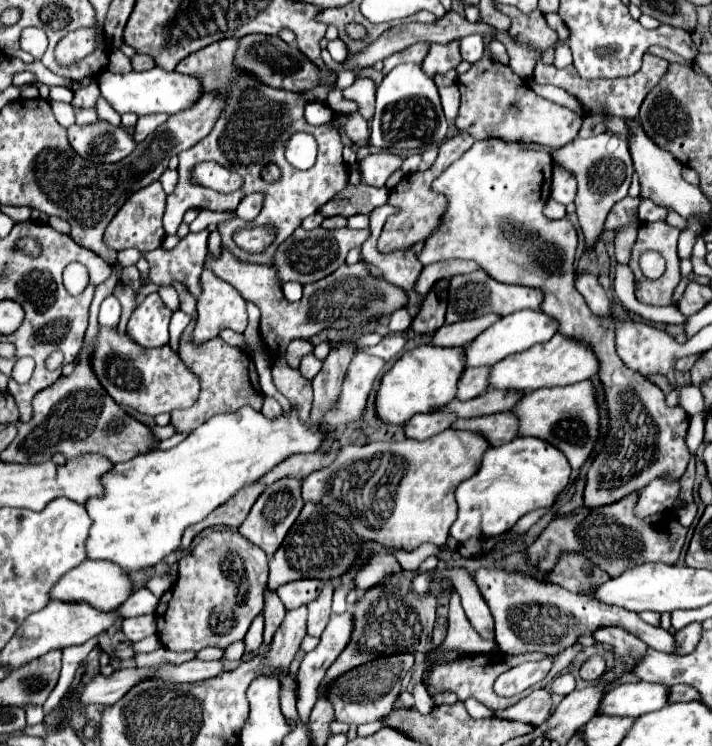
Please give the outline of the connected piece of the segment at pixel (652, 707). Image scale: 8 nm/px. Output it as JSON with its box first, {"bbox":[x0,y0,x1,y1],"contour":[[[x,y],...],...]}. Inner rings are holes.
{"bbox":[600,683,670,717],"contour":[[[624,683],[612,687],[600,705],[602,715],[628,715],[628,717],[640,717],[650,711],[658,711],[668,703],[670,687],[660,683]]]}

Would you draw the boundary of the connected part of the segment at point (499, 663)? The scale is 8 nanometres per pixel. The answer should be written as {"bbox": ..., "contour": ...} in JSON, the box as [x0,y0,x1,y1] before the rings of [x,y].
{"bbox":[432,651,543,711],"contour":[[[500,651],[488,653],[488,655],[464,655],[464,657],[460,657],[460,659],[456,659],[456,661],[436,665],[434,671],[432,671],[432,681],[434,681],[442,691],[454,693],[454,695],[458,697],[458,701],[466,701],[466,699],[474,697],[474,699],[478,699],[480,703],[484,703],[486,707],[490,707],[490,709],[494,709],[494,711],[496,711],[496,709],[506,709],[506,707],[514,705],[520,701],[520,699],[526,697],[526,695],[522,694],[521,697],[513,696],[510,698],[498,697],[498,695],[494,693],[494,689],[492,689],[496,677],[498,677],[500,673],[504,673],[504,671],[508,671],[508,669],[520,665],[520,663],[538,660],[538,656],[542,657],[543,655],[541,653],[539,654],[539,652],[504,655],[504,653],[500,653]]]}

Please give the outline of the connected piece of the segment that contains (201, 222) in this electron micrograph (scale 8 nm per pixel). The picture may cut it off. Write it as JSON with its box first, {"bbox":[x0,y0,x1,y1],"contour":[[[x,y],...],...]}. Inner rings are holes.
{"bbox":[190,211,236,233],"contour":[[[200,211],[198,217],[190,223],[190,231],[196,233],[196,231],[202,231],[206,229],[208,225],[212,223],[224,223],[228,219],[234,219],[236,215],[234,213],[216,213],[216,211]]]}

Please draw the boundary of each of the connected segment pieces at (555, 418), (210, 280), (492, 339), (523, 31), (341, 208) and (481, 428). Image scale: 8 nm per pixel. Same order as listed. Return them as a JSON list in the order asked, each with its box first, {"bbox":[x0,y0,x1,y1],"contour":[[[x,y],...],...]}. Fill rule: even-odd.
[{"bbox":[512,379,600,469],"contour":[[[590,379],[568,387],[550,387],[526,393],[520,399],[520,405],[516,405],[512,411],[520,415],[520,435],[538,437],[552,443],[566,455],[572,469],[580,469],[588,461],[600,437],[600,411],[596,389]]]},{"bbox":[192,271,246,345],"contour":[[[204,271],[200,277],[200,287],[198,321],[192,333],[194,345],[202,345],[212,337],[218,337],[218,333],[226,327],[240,333],[246,331],[246,301],[230,283],[218,279],[210,271]]]},{"bbox":[464,309,558,367],"contour":[[[532,309],[516,311],[516,313],[506,315],[500,321],[496,321],[492,327],[488,327],[488,331],[480,333],[478,339],[474,339],[472,343],[468,343],[464,347],[466,367],[482,367],[482,365],[492,367],[512,353],[518,353],[518,351],[524,351],[524,349],[536,345],[536,343],[548,341],[556,331],[558,331],[558,323],[550,315],[546,315],[542,311],[532,311]]]},{"bbox":[498,5,558,53],"contour":[[[498,5],[498,9],[512,19],[510,35],[516,41],[520,41],[520,43],[532,43],[538,53],[546,51],[548,47],[552,47],[556,43],[558,35],[546,25],[544,15],[540,11],[522,13],[520,9],[508,7],[508,5]]]},{"bbox":[320,183,388,217],"contour":[[[366,183],[360,185],[348,185],[340,195],[336,195],[322,209],[320,213],[324,217],[342,215],[350,217],[356,213],[370,213],[374,207],[384,205],[388,199],[388,189],[386,187],[372,187]]]},{"bbox":[452,411,518,447],"contour":[[[512,411],[496,413],[496,415],[484,415],[474,419],[456,419],[452,423],[454,429],[470,429],[482,433],[492,447],[500,447],[514,437],[518,437],[518,417]]]}]

